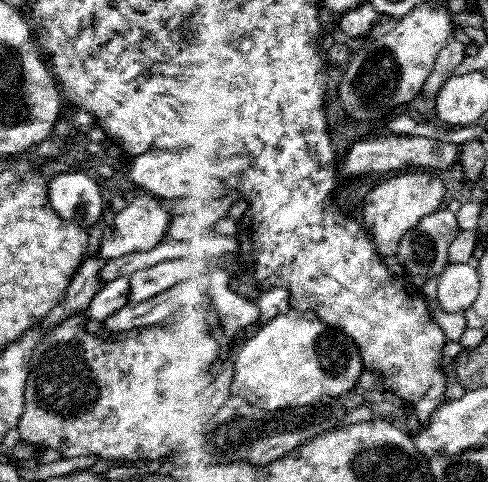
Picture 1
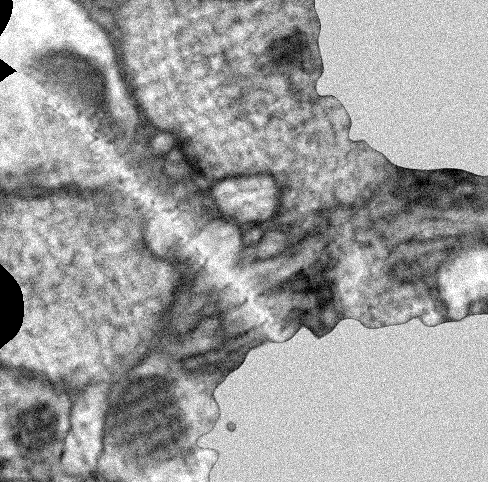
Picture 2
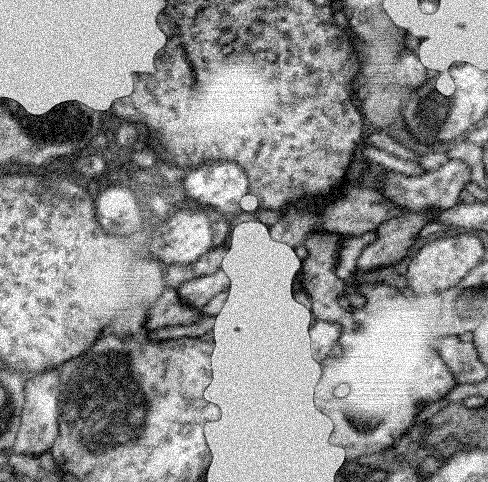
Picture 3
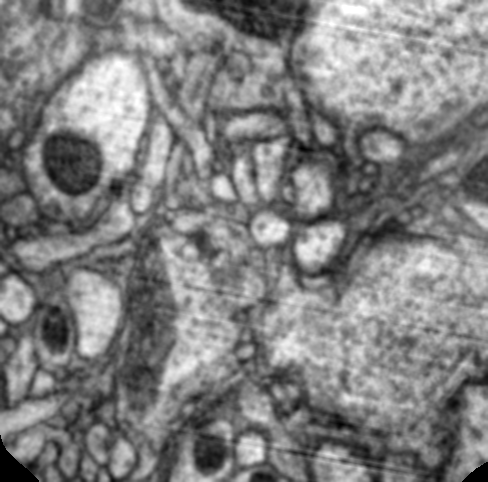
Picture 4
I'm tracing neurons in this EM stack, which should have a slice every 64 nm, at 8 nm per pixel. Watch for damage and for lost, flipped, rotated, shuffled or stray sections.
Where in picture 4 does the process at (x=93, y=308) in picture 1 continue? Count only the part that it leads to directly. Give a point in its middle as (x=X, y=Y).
(x=250, y=127)

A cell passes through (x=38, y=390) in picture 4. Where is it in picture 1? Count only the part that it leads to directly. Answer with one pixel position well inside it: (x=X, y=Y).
(x=468, y=216)

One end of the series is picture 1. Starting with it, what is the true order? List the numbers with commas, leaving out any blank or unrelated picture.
1, 2, 3, 4

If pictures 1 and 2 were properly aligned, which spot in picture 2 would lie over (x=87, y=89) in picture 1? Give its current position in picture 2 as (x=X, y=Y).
(x=168, y=110)

